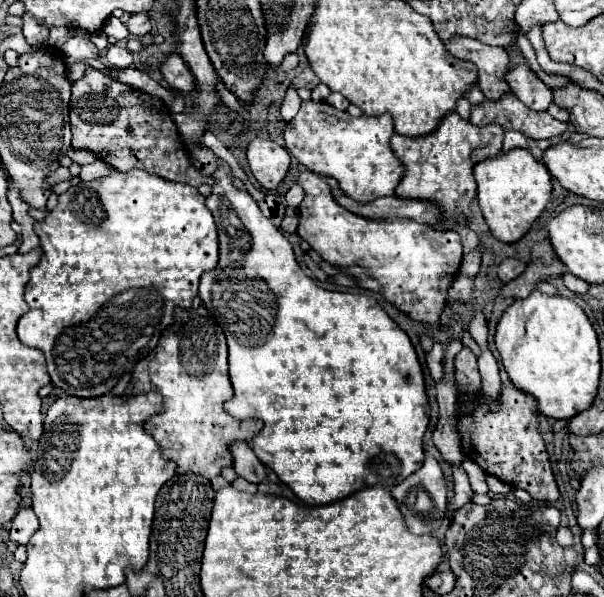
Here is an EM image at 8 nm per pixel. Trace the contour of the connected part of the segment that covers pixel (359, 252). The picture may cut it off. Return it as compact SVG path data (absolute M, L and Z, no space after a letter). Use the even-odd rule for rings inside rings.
M304 171L298 177L304 189L304 201L298 207L300 223L298 235L324 257L324 261L350 269L360 287L380 293L386 301L396 305L414 321L438 325L442 315L442 301L450 281L454 281L462 261L462 239L456 231L440 231L410 219L366 219L350 213L332 197L326 177L314 171Z

